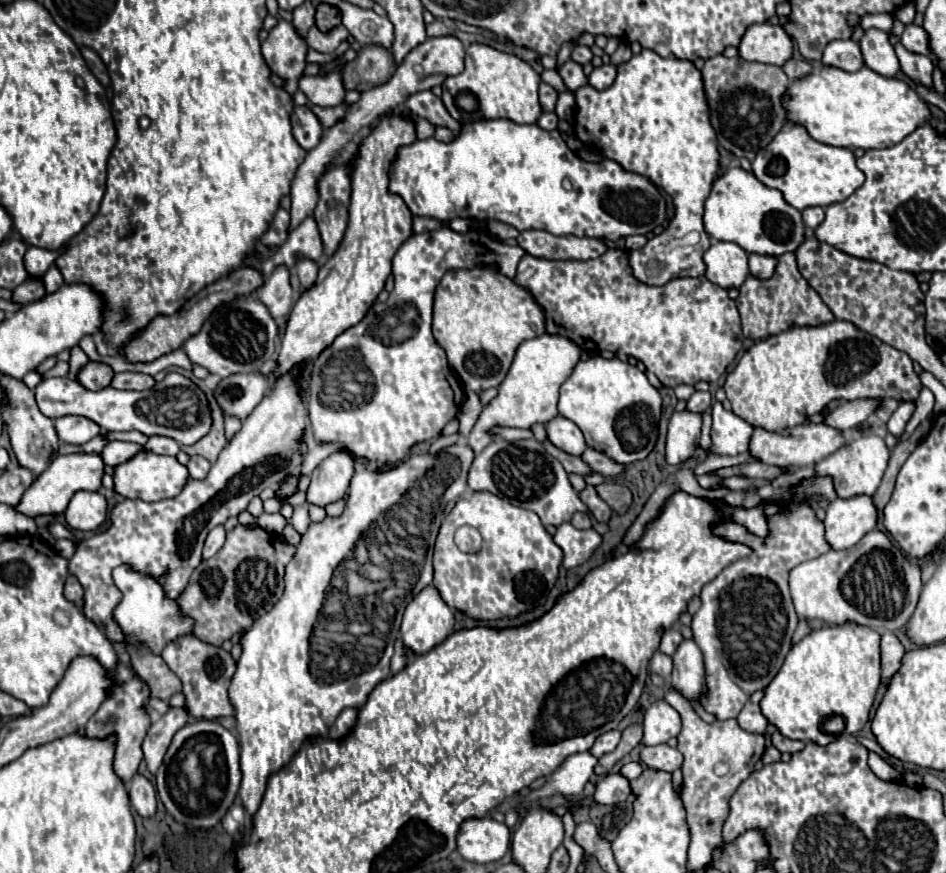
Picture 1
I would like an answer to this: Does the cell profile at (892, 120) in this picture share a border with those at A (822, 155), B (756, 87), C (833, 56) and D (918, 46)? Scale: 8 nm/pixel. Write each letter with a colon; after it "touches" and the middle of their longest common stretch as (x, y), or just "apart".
A: touches (818, 140)
B: touches (784, 105)
C: touches (842, 68)
D: apart

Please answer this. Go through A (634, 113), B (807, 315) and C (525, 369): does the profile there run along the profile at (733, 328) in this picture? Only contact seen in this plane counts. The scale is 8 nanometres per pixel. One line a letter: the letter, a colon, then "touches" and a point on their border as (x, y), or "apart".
A: touches (656, 285)
B: touches (741, 318)
C: touches (567, 338)

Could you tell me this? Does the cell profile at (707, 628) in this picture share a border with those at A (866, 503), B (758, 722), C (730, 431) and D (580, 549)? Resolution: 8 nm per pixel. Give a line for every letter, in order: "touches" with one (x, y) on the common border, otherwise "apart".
A: touches (825, 537)
B: touches (747, 700)
C: apart
D: apart

